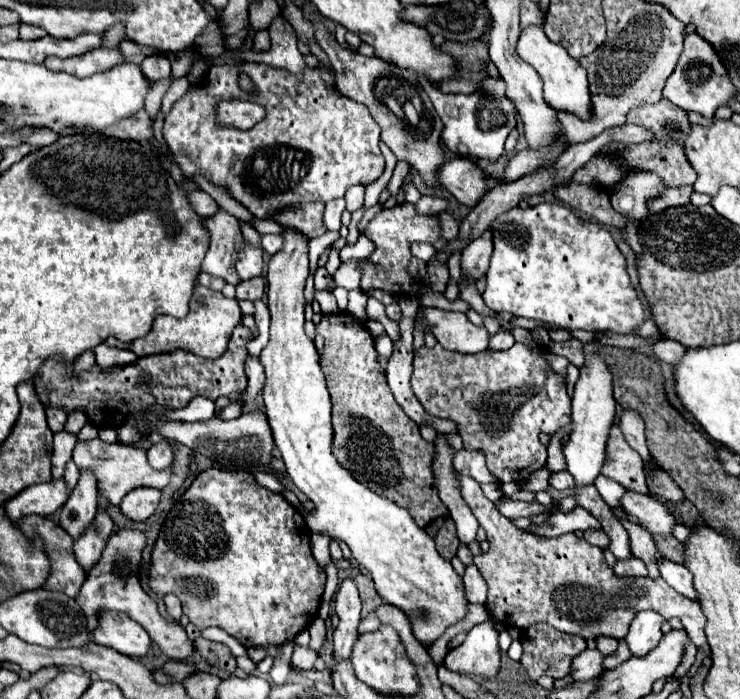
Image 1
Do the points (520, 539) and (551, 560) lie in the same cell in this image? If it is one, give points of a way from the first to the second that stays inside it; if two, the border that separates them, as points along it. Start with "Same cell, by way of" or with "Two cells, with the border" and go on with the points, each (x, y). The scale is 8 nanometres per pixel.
Same cell, by way of (551, 557)

